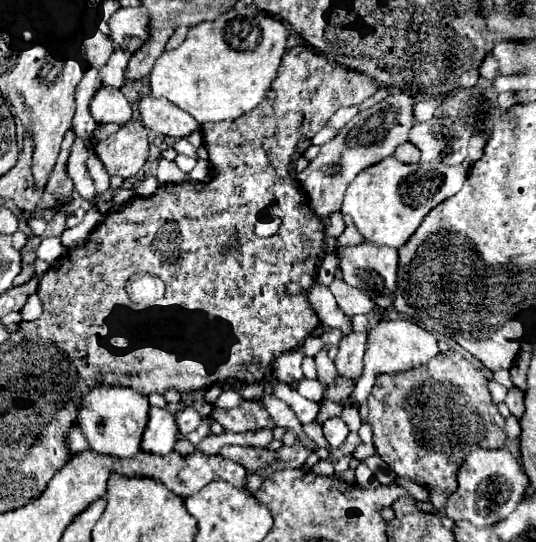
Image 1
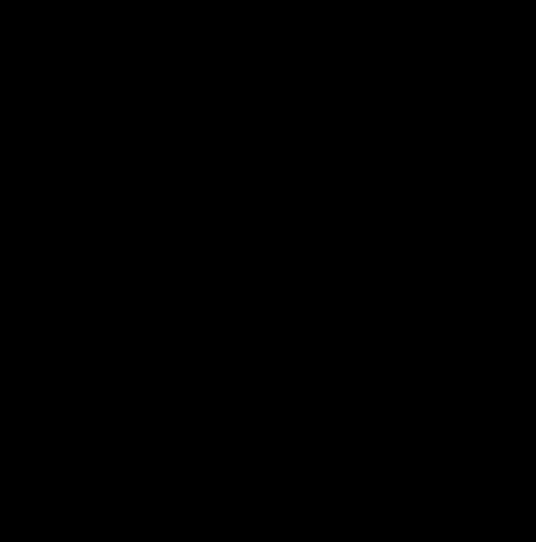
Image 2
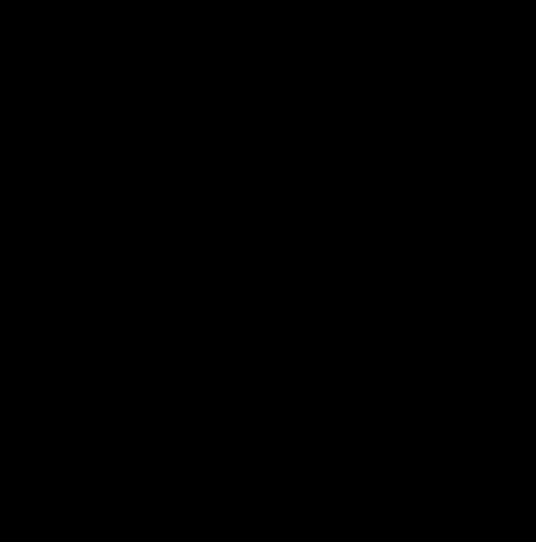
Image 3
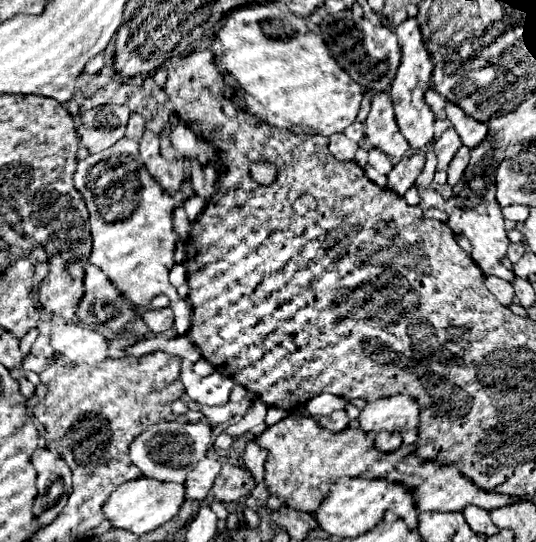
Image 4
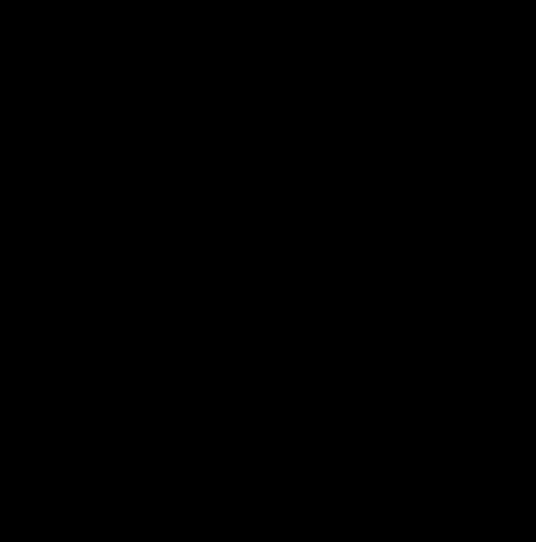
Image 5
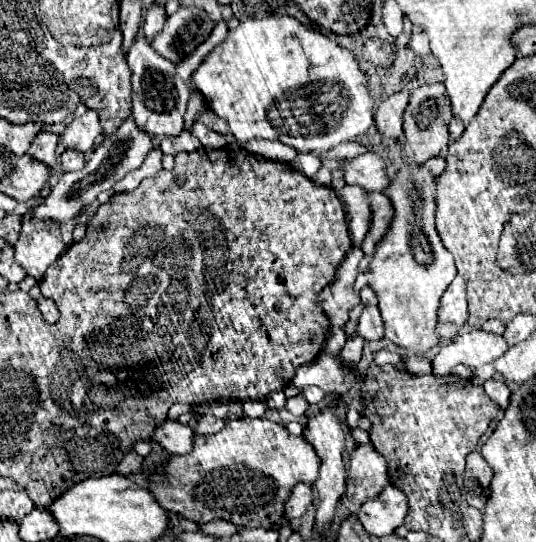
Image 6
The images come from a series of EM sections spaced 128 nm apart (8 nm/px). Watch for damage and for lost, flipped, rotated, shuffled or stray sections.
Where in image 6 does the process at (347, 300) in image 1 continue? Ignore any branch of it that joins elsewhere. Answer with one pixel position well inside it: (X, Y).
(369, 328)

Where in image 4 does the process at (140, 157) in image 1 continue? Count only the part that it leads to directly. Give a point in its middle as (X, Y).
(404, 175)

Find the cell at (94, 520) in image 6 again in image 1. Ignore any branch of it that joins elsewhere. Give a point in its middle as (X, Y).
(225, 516)

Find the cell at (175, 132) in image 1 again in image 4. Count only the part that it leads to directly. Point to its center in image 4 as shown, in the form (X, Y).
(409, 86)

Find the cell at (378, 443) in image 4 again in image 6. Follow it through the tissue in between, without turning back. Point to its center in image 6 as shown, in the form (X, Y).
(131, 464)

